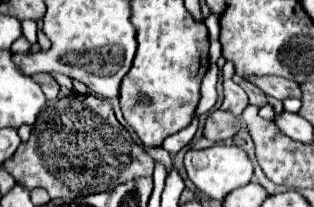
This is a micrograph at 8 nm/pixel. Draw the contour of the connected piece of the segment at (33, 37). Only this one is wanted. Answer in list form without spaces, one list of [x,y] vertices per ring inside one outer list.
[[[24,20],[22,24],[23,36],[31,43],[34,44],[37,41],[37,23],[33,20]]]

